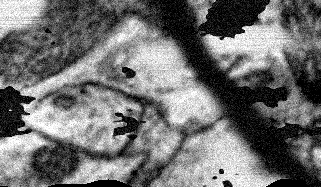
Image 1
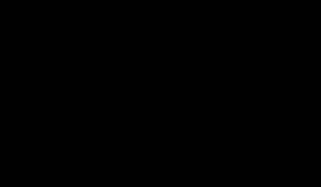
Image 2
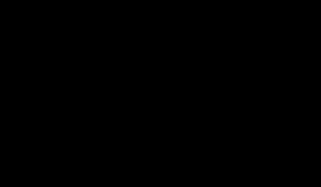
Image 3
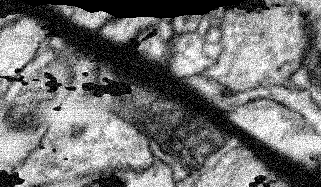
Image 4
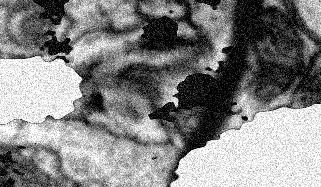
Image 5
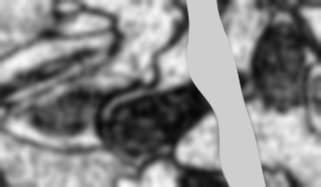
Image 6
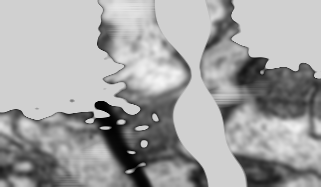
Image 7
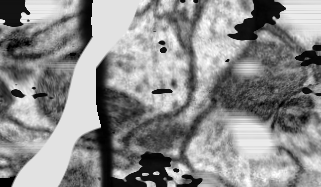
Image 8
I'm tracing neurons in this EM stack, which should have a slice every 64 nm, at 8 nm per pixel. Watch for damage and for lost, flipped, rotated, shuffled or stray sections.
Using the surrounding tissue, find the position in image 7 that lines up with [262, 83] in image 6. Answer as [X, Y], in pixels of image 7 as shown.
[262, 91]

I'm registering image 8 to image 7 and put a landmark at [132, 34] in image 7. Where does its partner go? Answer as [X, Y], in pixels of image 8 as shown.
[133, 47]

